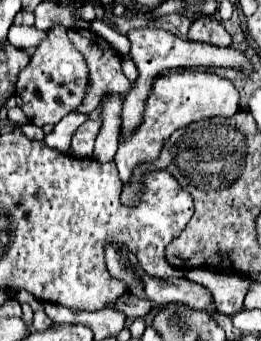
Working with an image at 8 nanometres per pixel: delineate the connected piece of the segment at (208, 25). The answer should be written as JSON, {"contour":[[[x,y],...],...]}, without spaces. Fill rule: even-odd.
{"contour":[[[200,16],[188,30],[188,40],[214,44],[214,46],[230,46],[230,34],[224,30],[216,16]]]}

